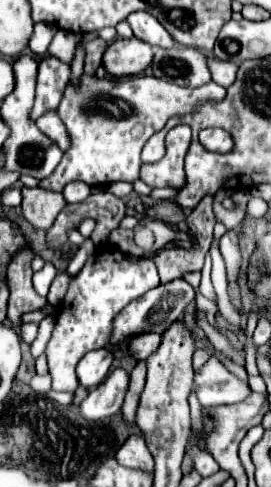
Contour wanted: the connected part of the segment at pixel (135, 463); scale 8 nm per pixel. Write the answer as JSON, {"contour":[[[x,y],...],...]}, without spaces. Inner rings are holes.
{"contour":[[[132,433],[122,447],[116,451],[116,461],[120,465],[126,467],[138,467],[144,471],[152,471],[154,469],[154,459],[144,443],[144,437],[140,433]]]}

